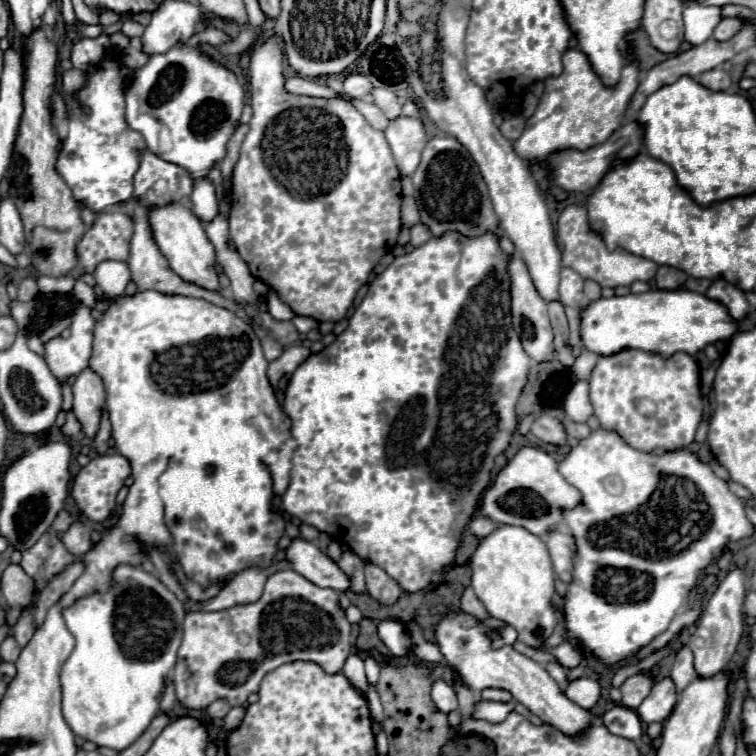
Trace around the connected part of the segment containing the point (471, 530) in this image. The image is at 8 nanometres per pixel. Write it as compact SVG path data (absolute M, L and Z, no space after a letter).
M474 516L472 522L470 522L470 526L468 526L468 534L470 534L470 536L476 536L476 538L484 538L484 536L488 536L496 526L498 526L498 524L492 522L492 520L486 518L486 516Z

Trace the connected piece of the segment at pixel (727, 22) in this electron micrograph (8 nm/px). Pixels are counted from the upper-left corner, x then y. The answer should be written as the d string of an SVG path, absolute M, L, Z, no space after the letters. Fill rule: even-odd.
M722 18L720 24L714 30L714 38L722 40L722 42L728 40L728 38L732 38L744 26L744 22L746 20L740 20L740 18Z

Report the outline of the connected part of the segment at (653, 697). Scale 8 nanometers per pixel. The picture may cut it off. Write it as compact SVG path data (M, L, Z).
M662 678L652 686L652 692L646 696L646 700L638 706L638 716L644 724L652 722L664 722L670 714L672 708L676 706L676 684L672 684L672 678Z

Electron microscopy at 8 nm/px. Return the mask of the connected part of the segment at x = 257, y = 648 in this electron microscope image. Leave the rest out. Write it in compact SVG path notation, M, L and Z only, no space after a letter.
M282 570L266 580L264 594L258 602L232 606L220 612L190 612L186 616L184 640L172 670L172 684L178 702L190 710L208 708L220 698L230 706L242 706L252 692L258 692L260 680L278 666L294 660L312 660L326 672L340 672L350 650L350 622L338 604L338 592L320 588L294 570Z

